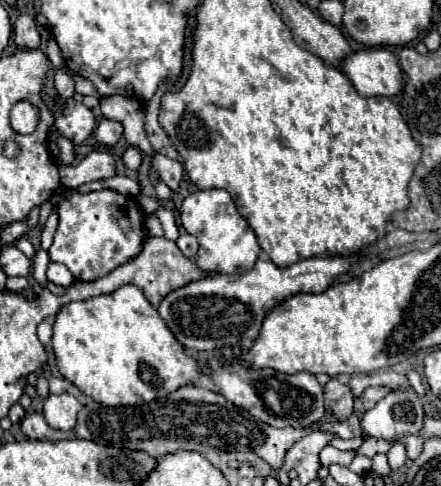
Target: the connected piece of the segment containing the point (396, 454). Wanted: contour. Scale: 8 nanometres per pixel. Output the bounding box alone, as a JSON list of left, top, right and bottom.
[386,443,408,470]

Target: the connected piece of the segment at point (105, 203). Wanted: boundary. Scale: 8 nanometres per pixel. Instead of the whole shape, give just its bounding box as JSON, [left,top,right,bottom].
[49,188,149,282]

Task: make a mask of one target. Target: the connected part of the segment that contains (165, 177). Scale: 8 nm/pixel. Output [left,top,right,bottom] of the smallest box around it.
[153,154,183,190]

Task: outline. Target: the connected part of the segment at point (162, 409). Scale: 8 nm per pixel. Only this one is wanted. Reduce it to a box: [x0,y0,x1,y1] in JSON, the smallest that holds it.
[73,388,361,470]

